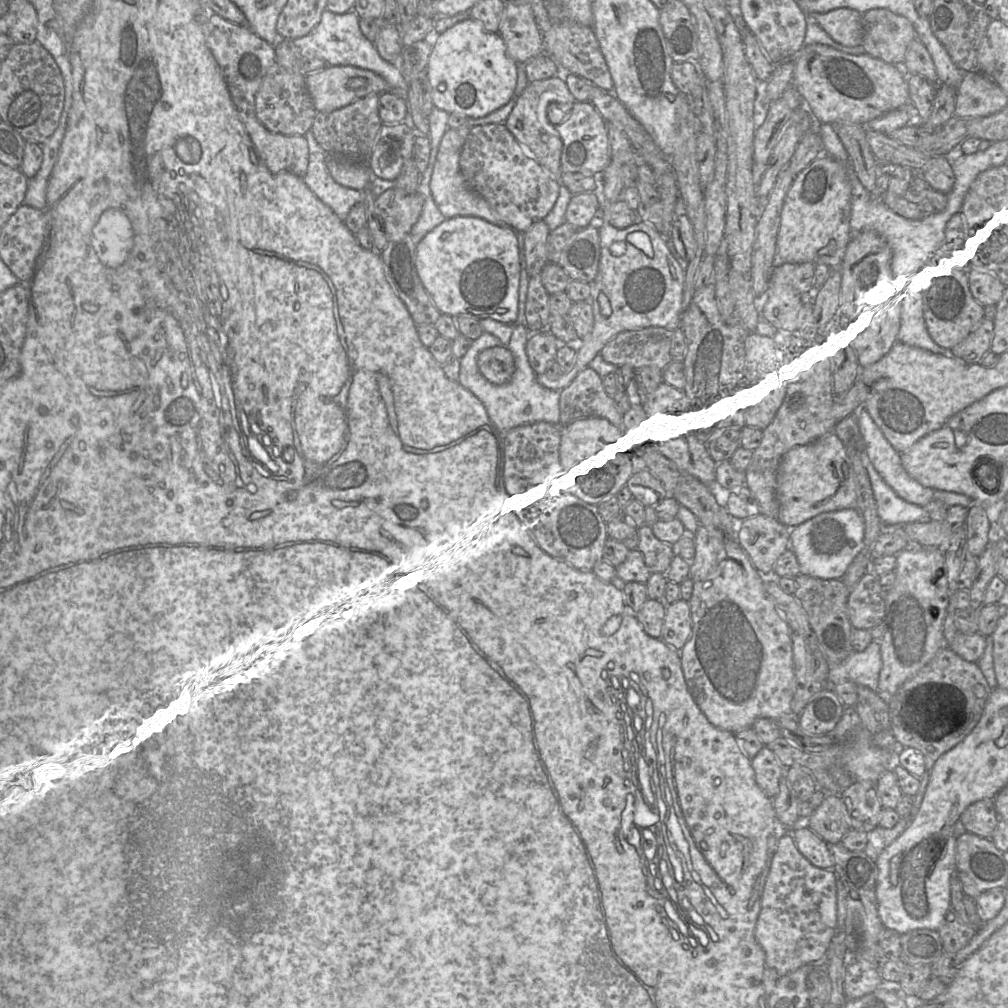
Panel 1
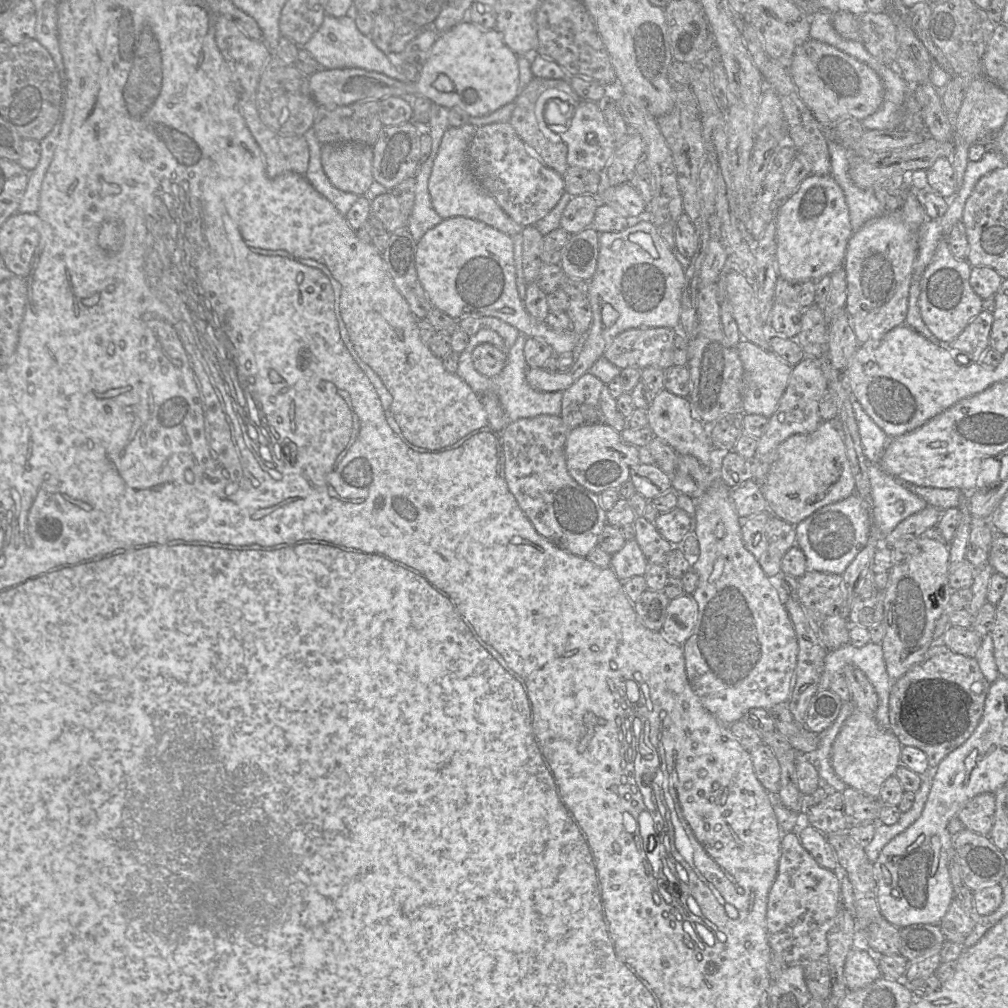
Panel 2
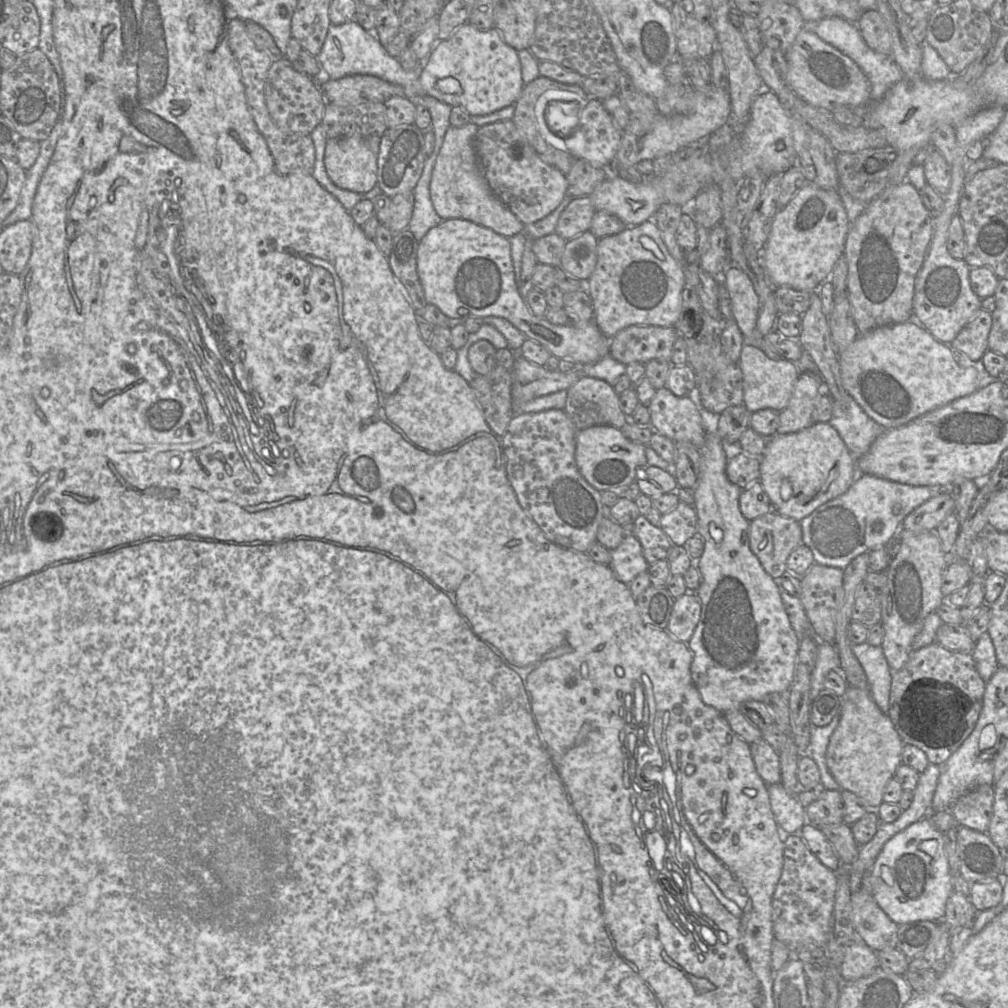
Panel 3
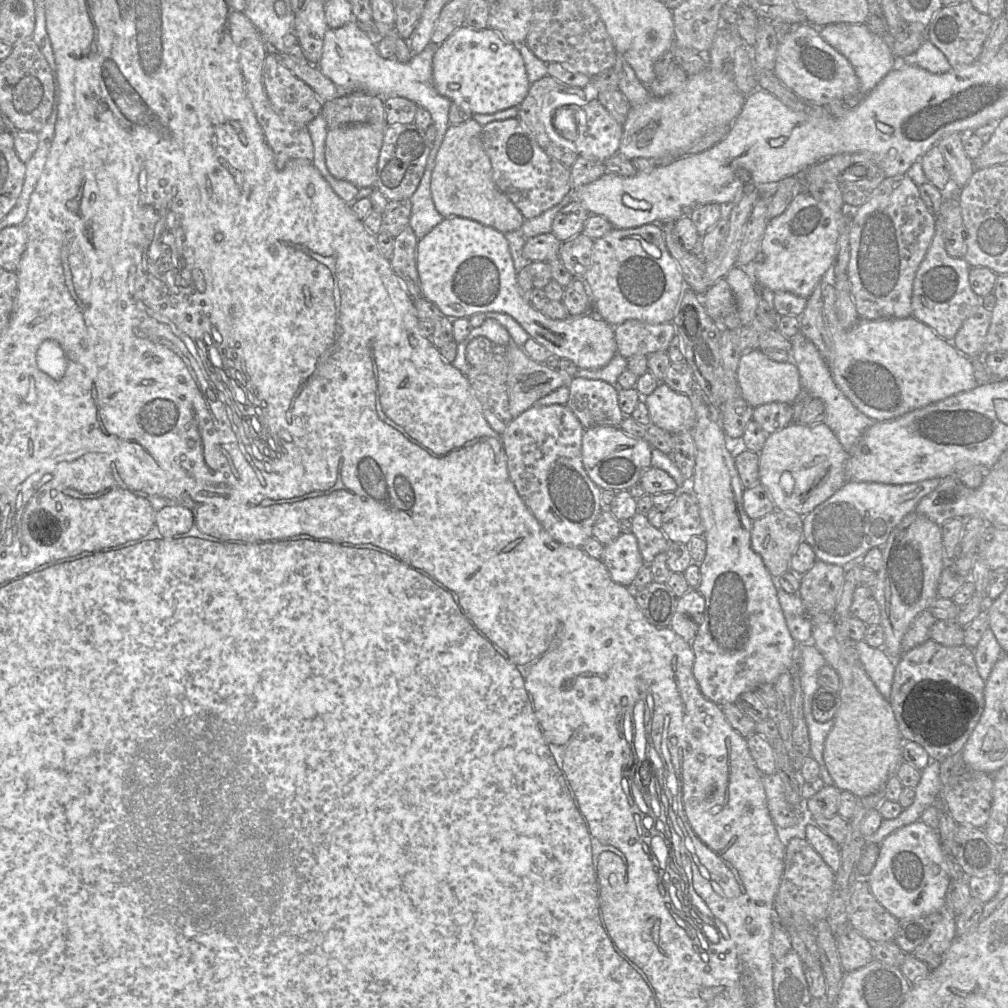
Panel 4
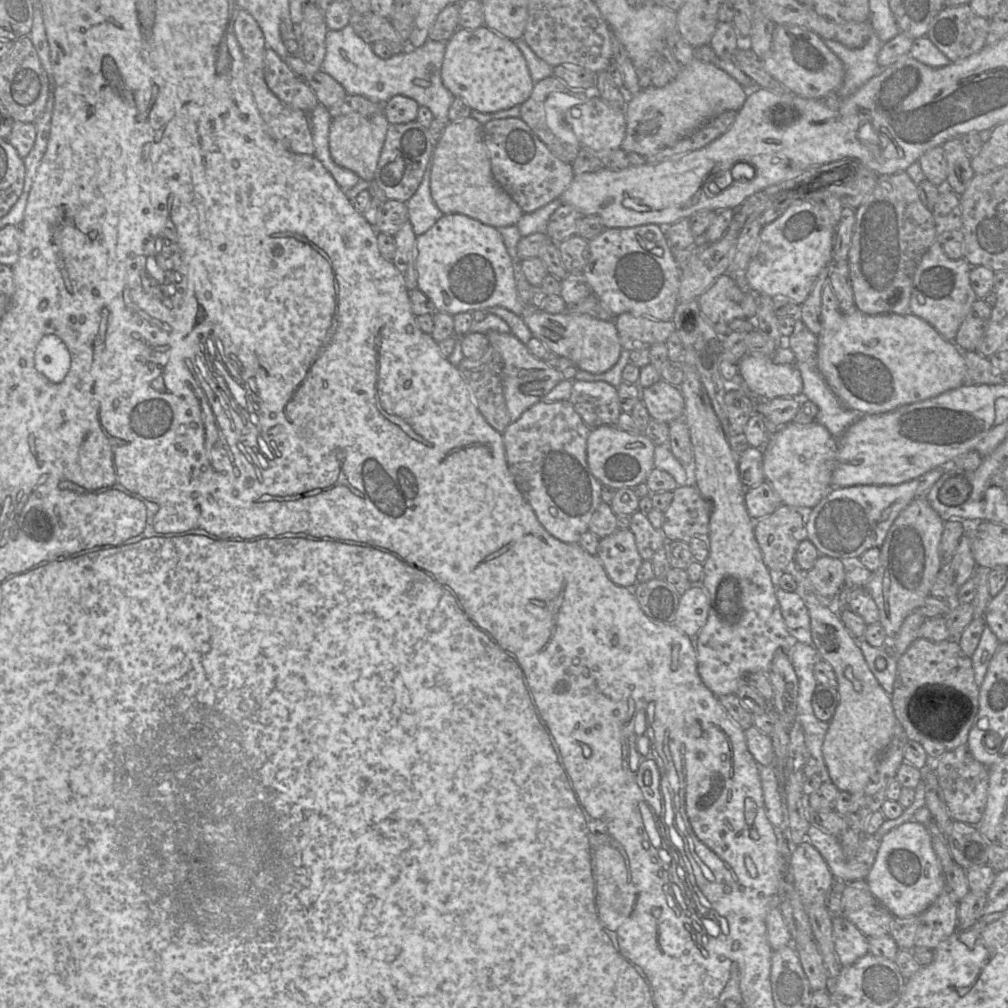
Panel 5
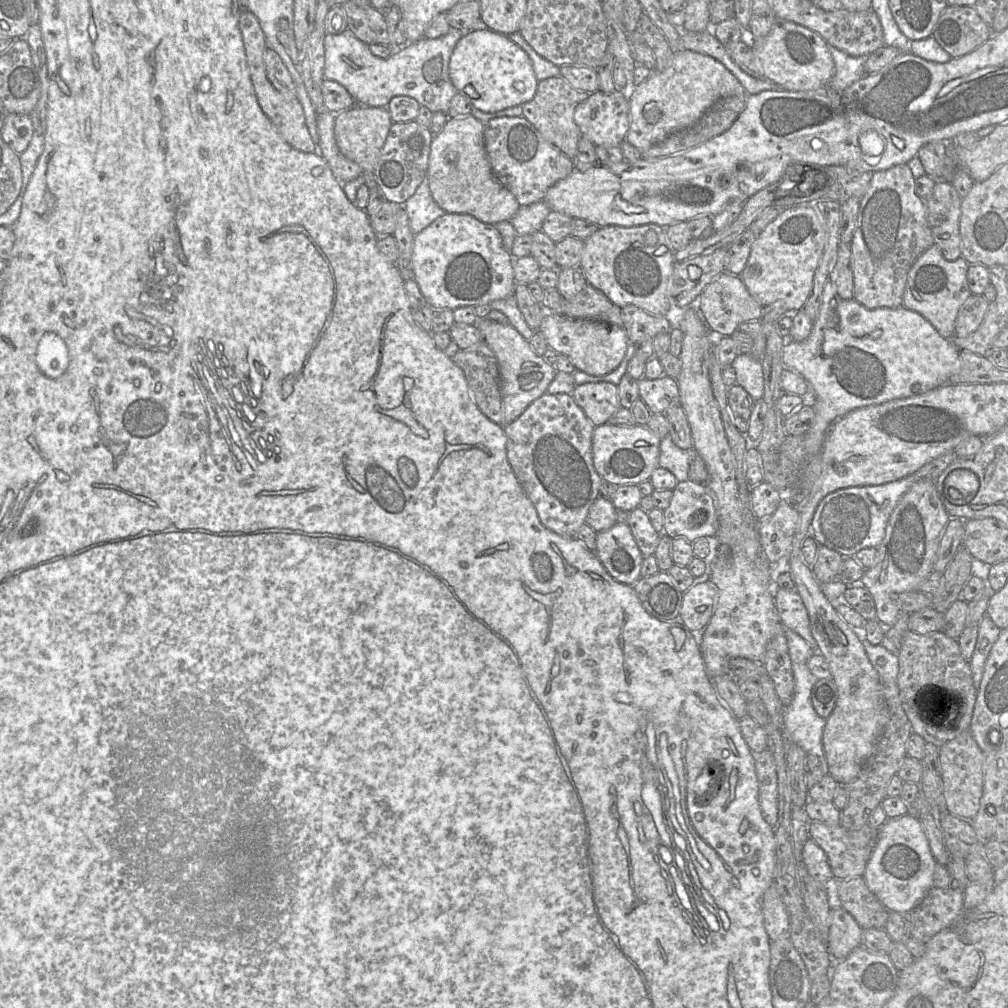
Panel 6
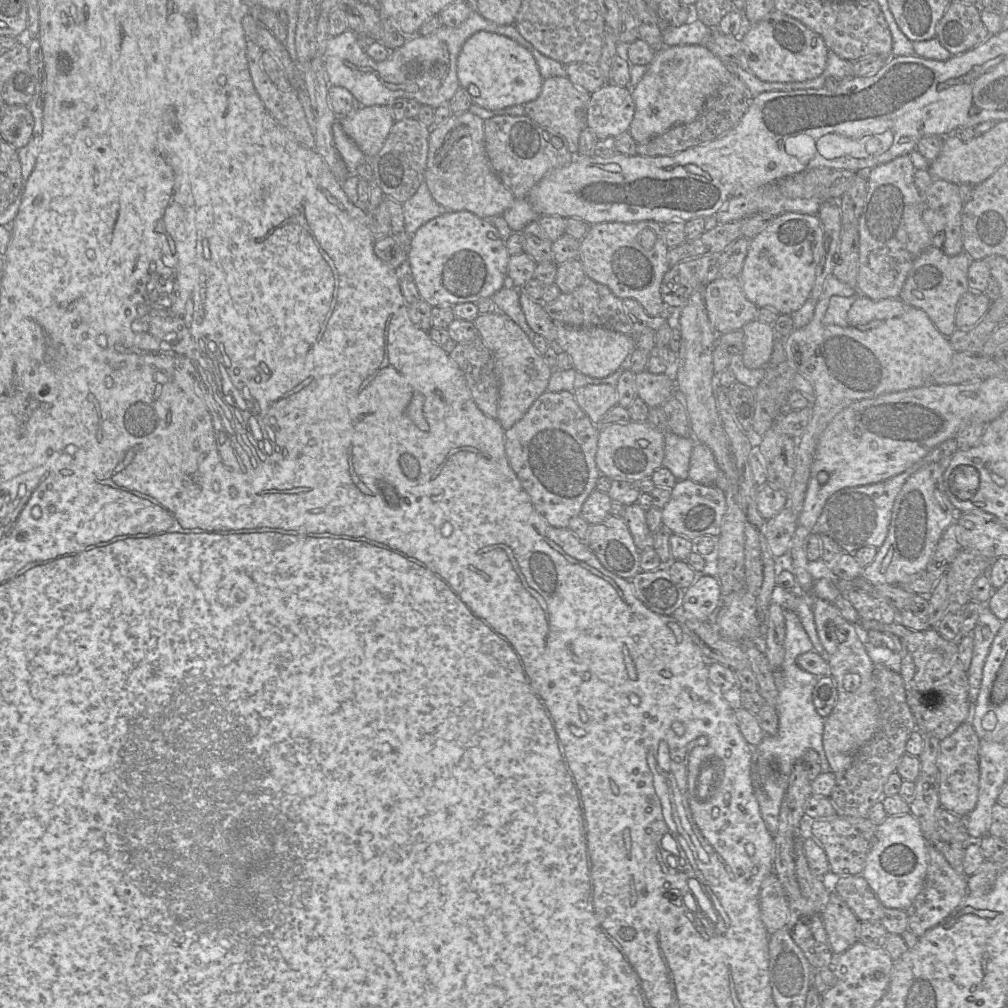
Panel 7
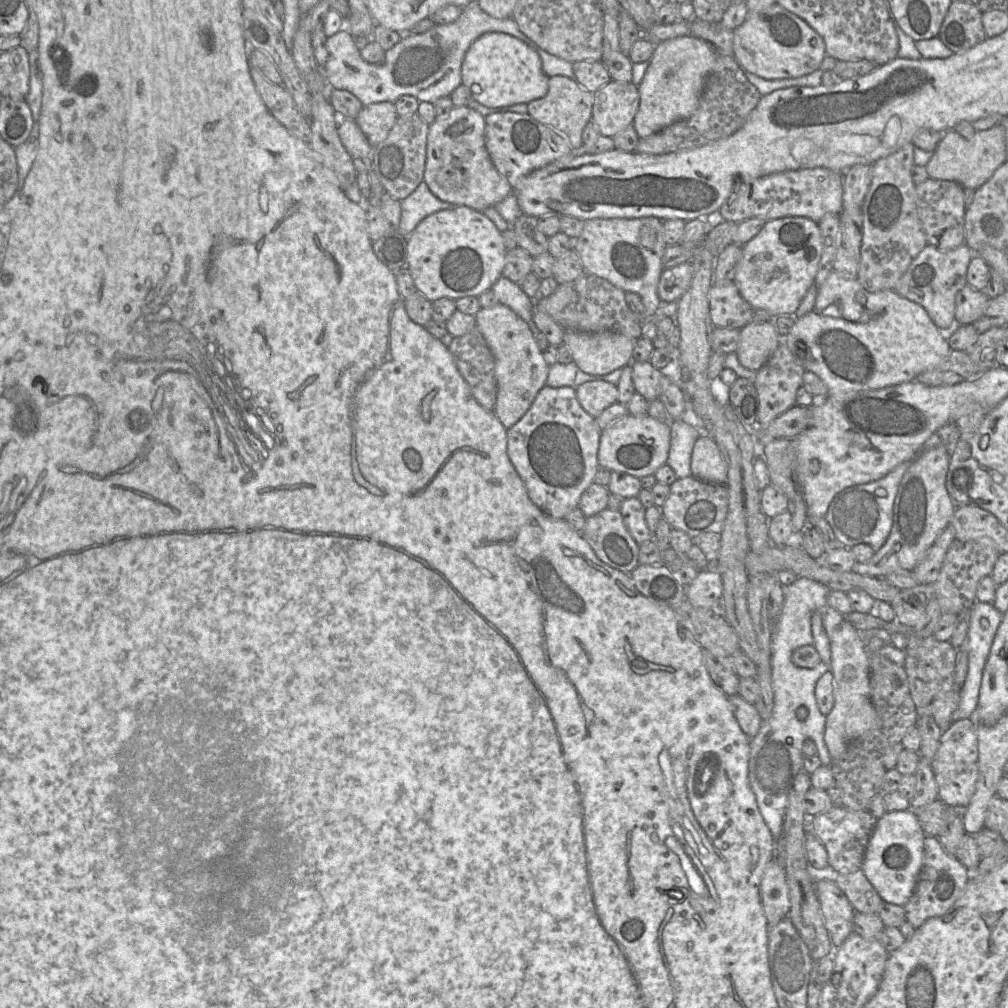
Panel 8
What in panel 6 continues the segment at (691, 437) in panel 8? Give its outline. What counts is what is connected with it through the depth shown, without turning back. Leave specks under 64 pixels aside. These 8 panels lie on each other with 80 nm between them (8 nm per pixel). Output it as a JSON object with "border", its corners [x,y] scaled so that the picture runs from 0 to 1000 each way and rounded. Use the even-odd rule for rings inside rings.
{"border":[[[664,432],[656,436],[653,461],[664,466],[673,478],[684,475],[684,464],[688,453],[688,444],[683,446],[674,444]]]}

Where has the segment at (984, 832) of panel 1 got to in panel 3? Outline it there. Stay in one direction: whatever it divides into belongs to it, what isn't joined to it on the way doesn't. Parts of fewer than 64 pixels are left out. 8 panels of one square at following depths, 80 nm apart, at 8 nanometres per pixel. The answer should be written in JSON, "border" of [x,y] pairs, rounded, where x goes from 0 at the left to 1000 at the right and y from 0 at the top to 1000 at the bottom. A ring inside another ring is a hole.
{"border":[[[976,778],[954,789],[943,800],[942,806],[951,819],[979,826],[986,800],[986,781]]]}

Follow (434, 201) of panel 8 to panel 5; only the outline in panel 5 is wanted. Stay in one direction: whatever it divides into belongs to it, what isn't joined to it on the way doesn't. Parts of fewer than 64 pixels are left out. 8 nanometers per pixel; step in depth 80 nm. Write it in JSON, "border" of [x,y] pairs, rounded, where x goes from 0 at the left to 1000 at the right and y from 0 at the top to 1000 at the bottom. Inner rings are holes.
{"border":[[[429,156],[424,163],[419,180],[403,200],[405,206],[405,218],[409,223],[411,232],[415,235],[426,228],[434,218],[440,212],[431,201],[427,189],[427,174],[429,166]]]}

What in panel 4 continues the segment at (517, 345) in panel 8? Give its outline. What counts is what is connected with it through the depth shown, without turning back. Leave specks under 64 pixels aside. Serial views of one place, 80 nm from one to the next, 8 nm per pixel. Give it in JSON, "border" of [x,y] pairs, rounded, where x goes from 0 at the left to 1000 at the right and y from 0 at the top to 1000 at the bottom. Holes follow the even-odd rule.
{"border":[[[508,338],[501,345],[504,359],[505,407],[509,416],[536,395],[560,382],[564,383],[568,374],[555,366],[544,365],[540,359],[528,357],[518,344]]]}

